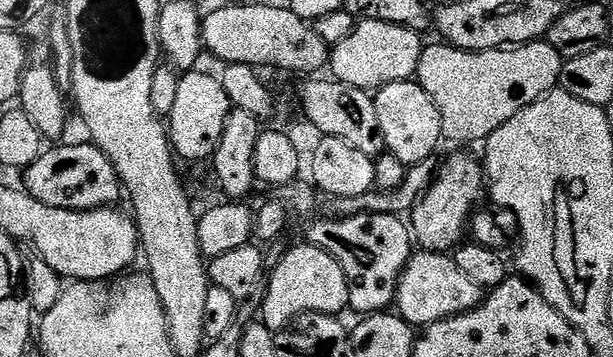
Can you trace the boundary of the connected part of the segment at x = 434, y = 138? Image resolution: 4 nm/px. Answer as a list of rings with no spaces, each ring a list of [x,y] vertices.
[[[409,80],[390,83],[375,91],[378,108],[378,124],[384,137],[387,153],[398,161],[415,164],[426,161],[437,152],[436,145],[442,142],[444,121],[434,100],[420,87],[419,81]]]

